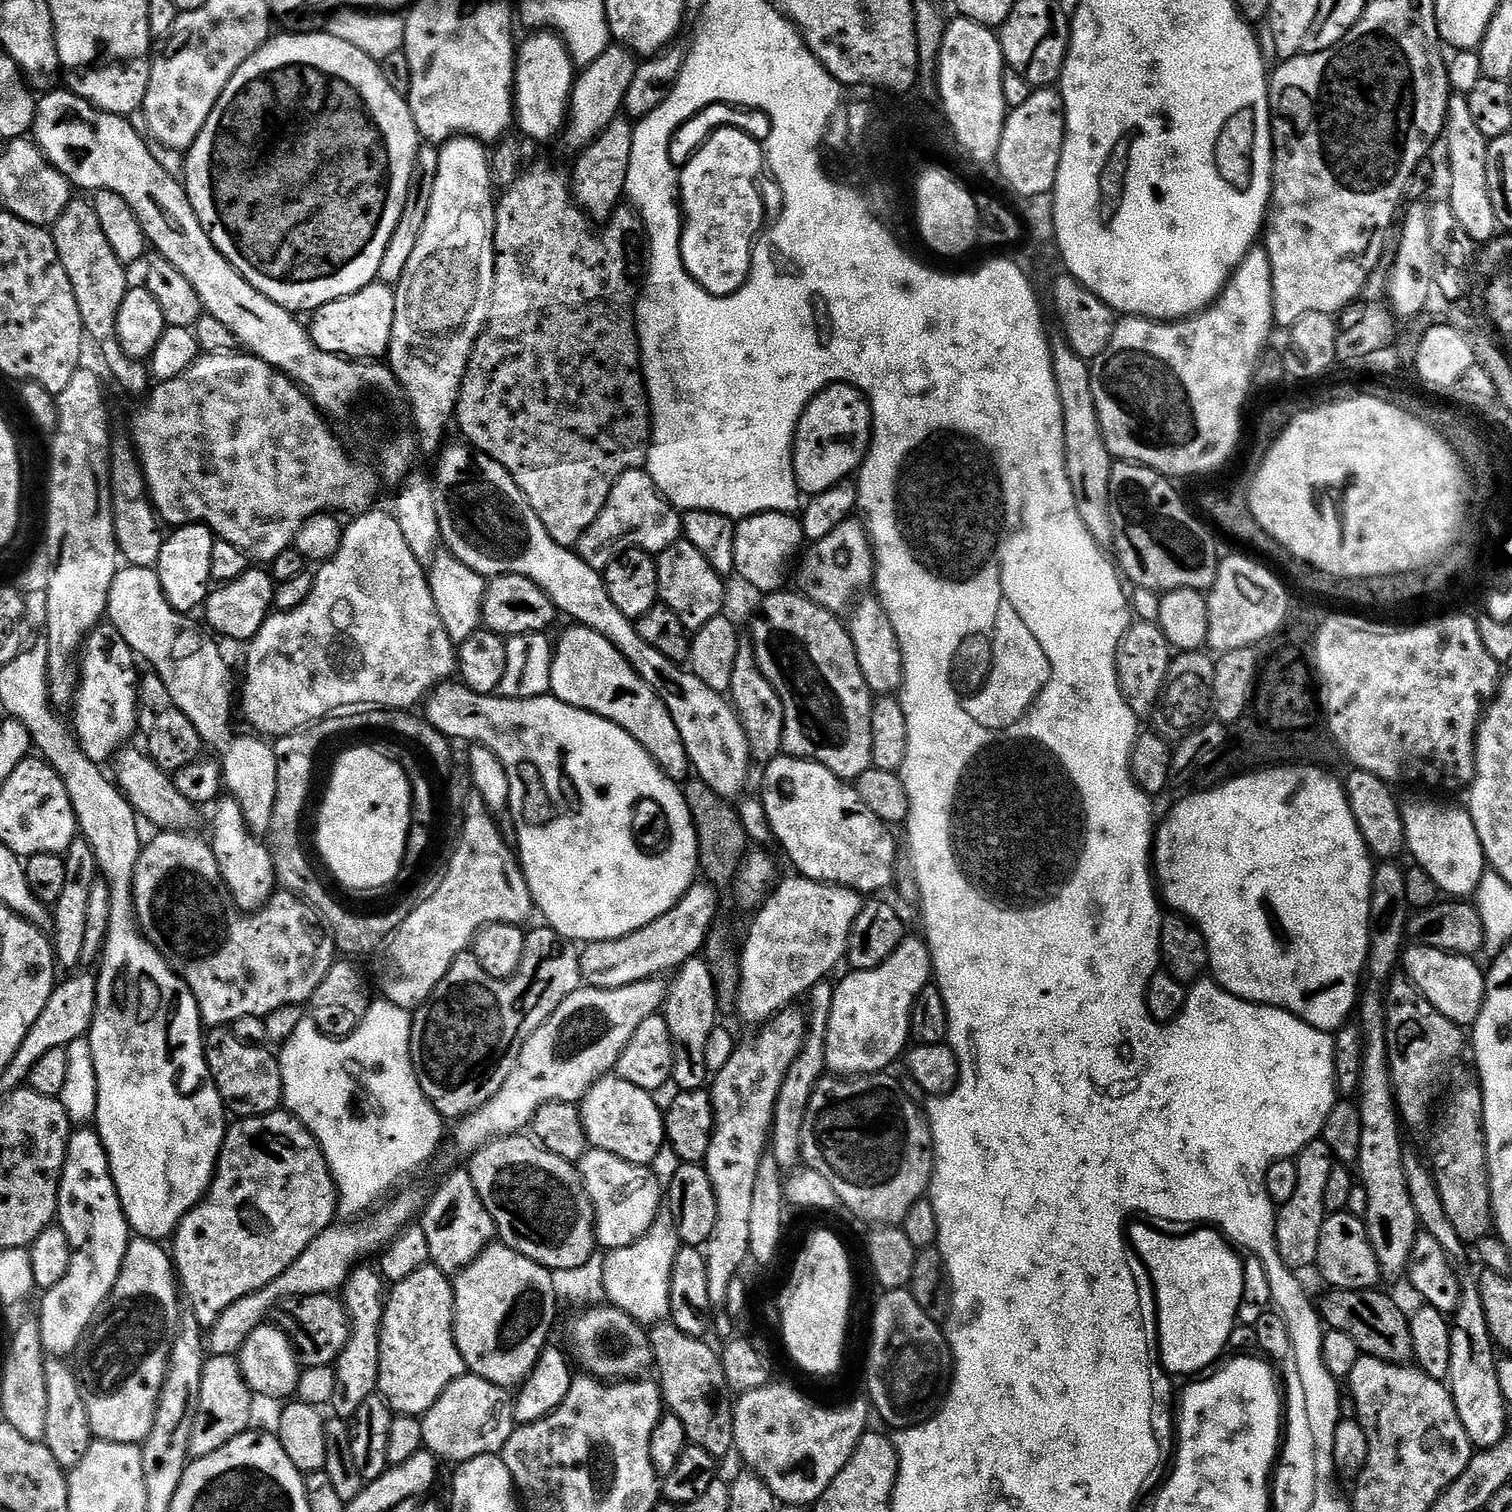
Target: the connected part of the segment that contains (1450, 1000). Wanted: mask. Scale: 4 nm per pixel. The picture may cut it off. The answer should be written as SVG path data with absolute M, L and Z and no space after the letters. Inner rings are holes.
M1427 942L1405 947L1402 953L1402 968L1408 971L1407 979L1413 989L1424 997L1438 1014L1450 1018L1450 1022L1461 1026L1475 1025L1485 1007L1488 994L1485 969L1476 965L1471 956L1455 956L1442 950L1434 950Z

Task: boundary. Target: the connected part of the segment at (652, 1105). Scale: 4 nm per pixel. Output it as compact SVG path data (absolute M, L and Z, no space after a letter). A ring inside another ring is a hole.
M620 1078L613 1083L609 1092L604 1093L602 1102L583 1109L582 1123L593 1149L609 1152L631 1164L652 1166L666 1148L666 1116L656 1105L657 1097L643 1092L638 1086Z

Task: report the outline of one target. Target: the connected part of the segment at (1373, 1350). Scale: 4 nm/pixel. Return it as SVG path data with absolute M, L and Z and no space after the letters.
M1339 1290L1329 1291L1328 1297L1324 1301L1319 1301L1318 1311L1322 1317L1323 1323L1333 1332L1346 1334L1358 1346L1361 1353L1366 1356L1372 1356L1376 1360L1381 1360L1387 1364L1407 1365L1413 1359L1412 1350L1412 1325L1409 1317L1404 1316L1404 1312L1392 1300L1387 1300L1384 1296L1379 1296L1379 1291L1371 1292L1341 1292Z

